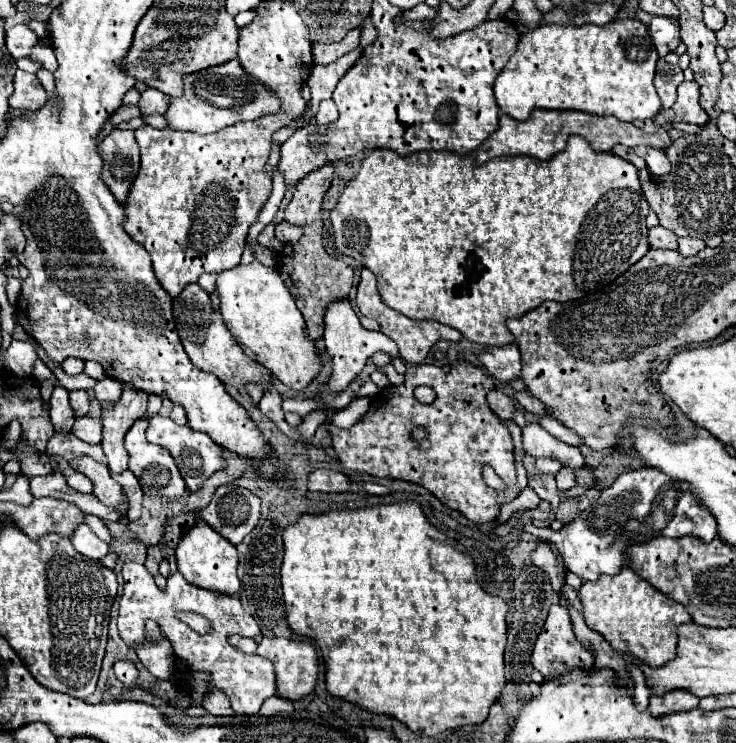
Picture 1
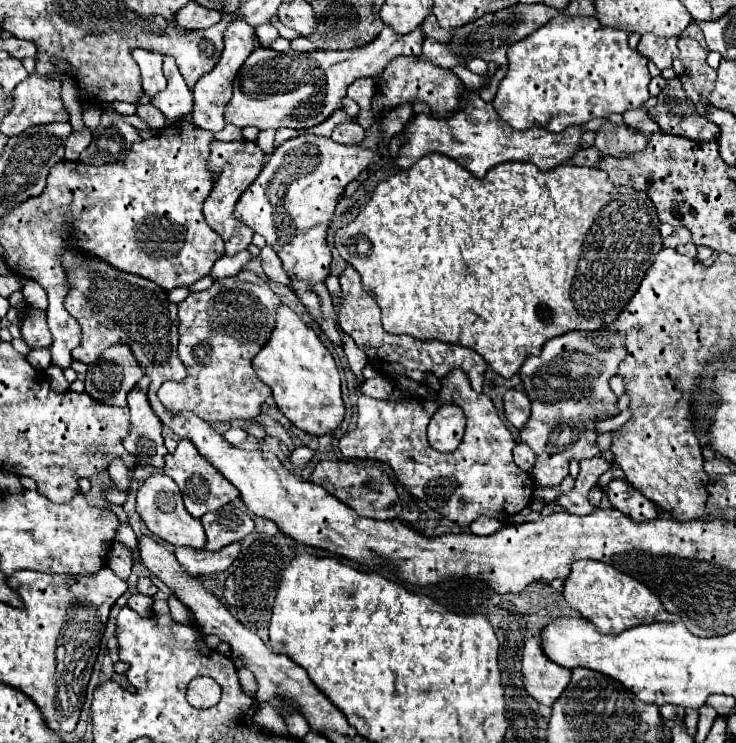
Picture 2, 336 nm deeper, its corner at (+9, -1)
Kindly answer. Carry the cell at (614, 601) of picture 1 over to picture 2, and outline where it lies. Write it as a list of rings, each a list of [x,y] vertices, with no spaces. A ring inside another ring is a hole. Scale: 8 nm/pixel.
[[[582,559],[572,563],[572,571],[568,579],[564,581],[564,597],[566,601],[580,611],[580,615],[588,621],[592,621],[602,633],[622,633],[636,625],[646,623],[672,623],[680,621],[680,617],[670,615],[660,599],[640,581],[632,579],[630,575],[624,575],[622,571],[614,569],[608,563]]]

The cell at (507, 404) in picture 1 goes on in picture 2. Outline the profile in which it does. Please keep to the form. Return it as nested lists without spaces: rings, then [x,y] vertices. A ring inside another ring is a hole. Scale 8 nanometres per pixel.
[[[518,443],[516,449],[514,449],[514,463],[516,463],[520,469],[524,469],[526,473],[530,473],[532,467],[534,467],[534,463],[536,463],[536,457],[534,457],[534,453],[532,453],[532,449],[530,449],[528,445]]]

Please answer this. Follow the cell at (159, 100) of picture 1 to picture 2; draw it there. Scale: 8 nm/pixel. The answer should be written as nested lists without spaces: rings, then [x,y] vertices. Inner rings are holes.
[[[134,49],[132,55],[142,71],[144,93],[154,97],[156,93],[160,93],[166,87],[166,77],[162,73],[162,57],[158,53],[146,51],[146,49]]]

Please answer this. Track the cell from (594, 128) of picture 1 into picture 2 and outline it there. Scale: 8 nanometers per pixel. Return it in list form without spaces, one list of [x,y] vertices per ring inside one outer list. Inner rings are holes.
[[[470,93],[468,105],[464,111],[458,111],[450,117],[436,119],[432,115],[418,113],[410,123],[404,125],[404,145],[398,151],[396,165],[398,169],[410,169],[420,157],[428,153],[442,153],[448,155],[450,159],[458,161],[464,169],[468,169],[474,177],[484,179],[486,171],[492,169],[494,165],[506,163],[506,161],[528,161],[540,167],[542,171],[550,171],[556,165],[566,163],[576,151],[580,143],[580,135],[584,129],[580,127],[568,127],[562,133],[552,133],[542,127],[530,127],[524,131],[508,127],[494,107],[486,101],[480,99],[478,93]]]

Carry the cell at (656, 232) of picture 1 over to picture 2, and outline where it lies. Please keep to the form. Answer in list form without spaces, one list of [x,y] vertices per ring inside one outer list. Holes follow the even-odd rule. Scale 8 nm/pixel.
[[[678,227],[670,237],[664,239],[664,247],[678,247],[678,245],[684,245],[684,243],[690,243],[692,241],[692,235],[686,227]]]

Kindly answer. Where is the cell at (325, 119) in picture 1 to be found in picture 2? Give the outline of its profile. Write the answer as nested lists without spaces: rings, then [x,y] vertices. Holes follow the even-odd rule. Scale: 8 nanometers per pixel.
[[[352,121],[352,123],[338,125],[332,133],[332,139],[342,145],[360,145],[366,139],[366,135],[364,135],[364,129],[356,121]]]

